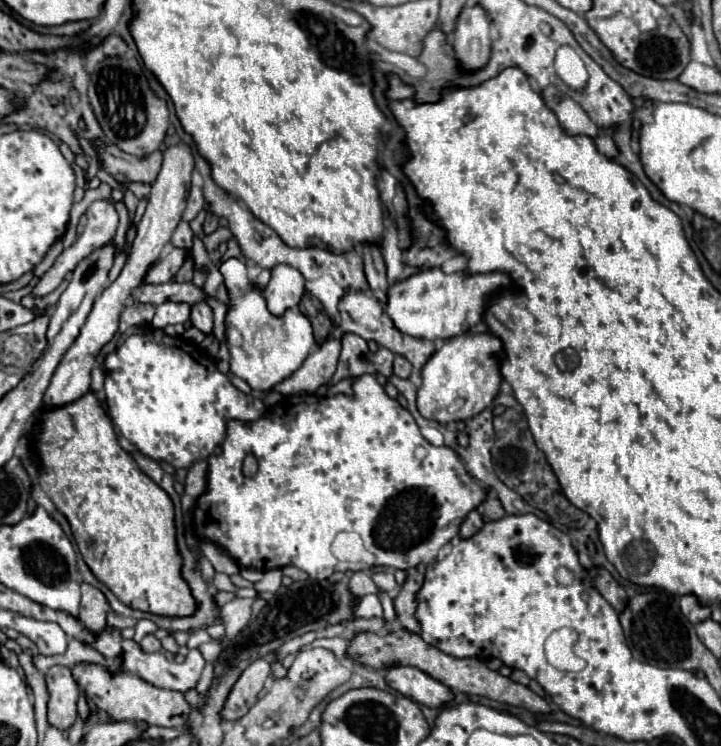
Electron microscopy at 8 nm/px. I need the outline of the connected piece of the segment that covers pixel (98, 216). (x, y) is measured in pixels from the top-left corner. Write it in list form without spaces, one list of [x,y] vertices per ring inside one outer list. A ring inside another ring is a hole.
[[[95,201],[87,209],[87,225],[85,231],[77,237],[77,241],[67,247],[55,261],[55,265],[39,279],[39,297],[51,293],[57,283],[63,281],[65,273],[73,271],[75,265],[85,259],[91,251],[107,245],[115,235],[115,207],[107,201]],[[47,287],[47,289],[45,289]],[[53,287],[53,289],[49,289]]]

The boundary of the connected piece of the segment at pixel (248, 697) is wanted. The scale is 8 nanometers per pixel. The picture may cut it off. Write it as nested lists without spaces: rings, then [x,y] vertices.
[[[265,659],[253,661],[235,683],[229,699],[223,707],[223,719],[239,719],[243,717],[257,701],[259,691],[263,689],[265,679],[271,675],[271,665]]]

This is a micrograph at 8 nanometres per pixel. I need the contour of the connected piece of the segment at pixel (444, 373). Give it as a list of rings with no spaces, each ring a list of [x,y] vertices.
[[[491,333],[459,335],[447,339],[443,347],[435,351],[421,369],[423,383],[417,391],[419,413],[429,421],[437,421],[439,425],[467,421],[479,415],[493,403],[495,395],[499,393],[499,357],[501,341]]]

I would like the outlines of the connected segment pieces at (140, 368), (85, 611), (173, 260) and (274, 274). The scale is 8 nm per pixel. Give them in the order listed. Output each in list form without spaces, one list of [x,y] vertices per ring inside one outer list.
[[[149,331],[149,333],[141,333],[141,335],[131,335],[125,339],[125,343],[107,357],[105,361],[105,367],[107,367],[107,381],[105,381],[105,403],[107,403],[107,411],[109,411],[109,417],[113,419],[113,423],[117,423],[117,429],[119,433],[129,439],[135,447],[139,447],[141,453],[145,453],[147,457],[151,459],[161,459],[161,461],[167,461],[171,463],[173,467],[189,467],[193,461],[199,461],[199,459],[207,459],[213,449],[225,439],[225,423],[227,419],[243,419],[243,421],[253,421],[253,419],[259,419],[265,411],[265,405],[261,403],[261,399],[255,399],[255,397],[247,397],[245,393],[241,393],[237,387],[231,385],[229,377],[223,375],[217,367],[215,367],[215,361],[207,359],[205,353],[201,353],[195,345],[187,343],[187,351],[185,347],[181,345],[181,339],[175,339],[175,337],[169,337],[165,335],[163,331]]]
[[[81,583],[79,619],[91,631],[101,631],[107,625],[105,617],[103,617],[103,601],[107,601],[107,597],[97,587],[93,587],[89,583]]]
[[[177,247],[169,249],[169,251],[149,269],[145,281],[147,281],[147,283],[167,283],[167,281],[179,271],[183,259],[185,259],[185,249],[177,249]]]
[[[277,265],[271,269],[271,281],[263,289],[267,307],[273,315],[281,315],[289,307],[297,307],[305,291],[303,275],[291,265]]]

